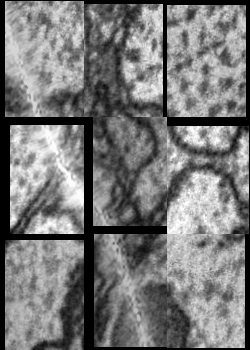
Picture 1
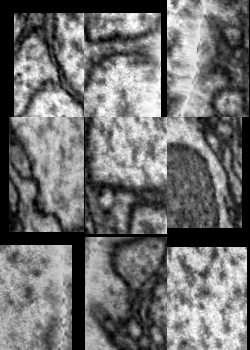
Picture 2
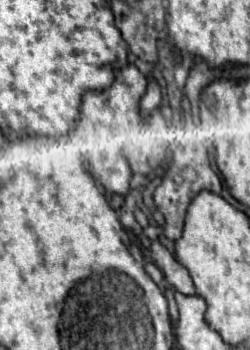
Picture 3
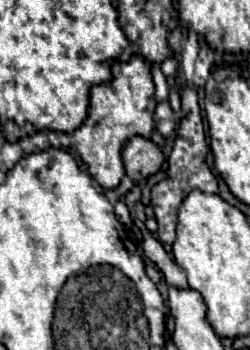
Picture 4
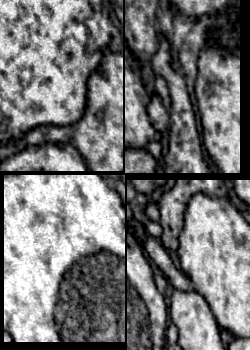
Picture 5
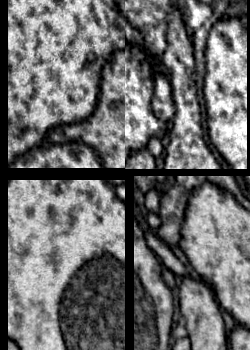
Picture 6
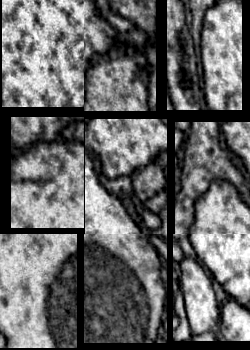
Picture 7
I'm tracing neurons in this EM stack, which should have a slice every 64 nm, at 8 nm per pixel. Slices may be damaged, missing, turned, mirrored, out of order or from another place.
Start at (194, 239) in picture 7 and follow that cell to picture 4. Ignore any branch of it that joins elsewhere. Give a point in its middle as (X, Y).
(223, 261)

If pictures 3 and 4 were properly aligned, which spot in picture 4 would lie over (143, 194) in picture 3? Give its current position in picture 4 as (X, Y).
(137, 195)

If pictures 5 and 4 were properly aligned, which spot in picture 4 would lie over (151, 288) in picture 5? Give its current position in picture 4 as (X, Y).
(149, 281)

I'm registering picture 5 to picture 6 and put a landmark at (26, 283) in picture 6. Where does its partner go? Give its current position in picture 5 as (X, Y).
(20, 271)

